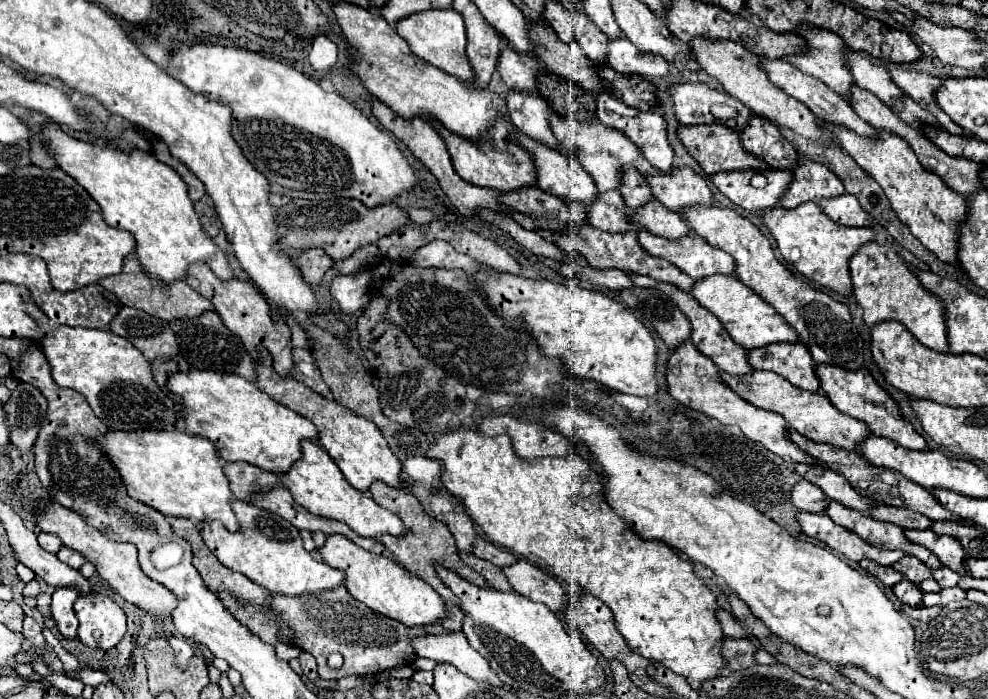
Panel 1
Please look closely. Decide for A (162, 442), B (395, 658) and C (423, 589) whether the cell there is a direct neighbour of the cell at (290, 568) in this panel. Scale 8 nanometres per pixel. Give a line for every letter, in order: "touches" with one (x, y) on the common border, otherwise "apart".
A: touches (220, 522)
B: touches (307, 593)
C: touches (337, 568)

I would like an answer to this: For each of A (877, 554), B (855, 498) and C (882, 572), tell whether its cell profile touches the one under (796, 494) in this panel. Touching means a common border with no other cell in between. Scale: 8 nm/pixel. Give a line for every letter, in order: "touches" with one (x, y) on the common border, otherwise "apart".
A: touches (811, 512)
B: touches (816, 487)
C: apart

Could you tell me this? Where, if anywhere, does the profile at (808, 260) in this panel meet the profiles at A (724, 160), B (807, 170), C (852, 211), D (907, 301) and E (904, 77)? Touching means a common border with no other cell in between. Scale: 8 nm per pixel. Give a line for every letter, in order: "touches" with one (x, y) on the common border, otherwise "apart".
A: apart
B: touches (797, 206)
C: touches (838, 222)
D: touches (848, 266)
E: apart

